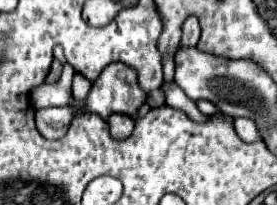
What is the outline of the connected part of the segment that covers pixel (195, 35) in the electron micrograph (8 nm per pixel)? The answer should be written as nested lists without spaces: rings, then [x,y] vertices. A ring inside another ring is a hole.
[[[188,16],[188,20],[182,26],[182,46],[196,46],[200,38],[200,24],[196,16]]]

